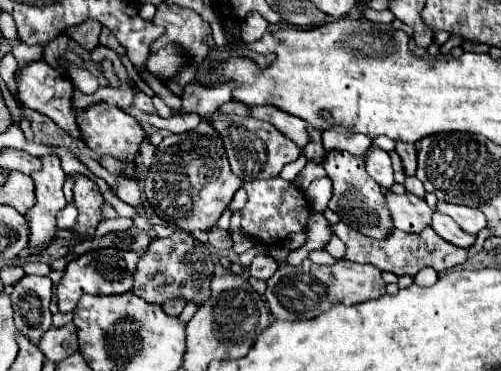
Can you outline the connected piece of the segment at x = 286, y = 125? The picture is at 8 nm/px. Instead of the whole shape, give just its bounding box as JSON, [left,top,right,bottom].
[252,107,308,147]

